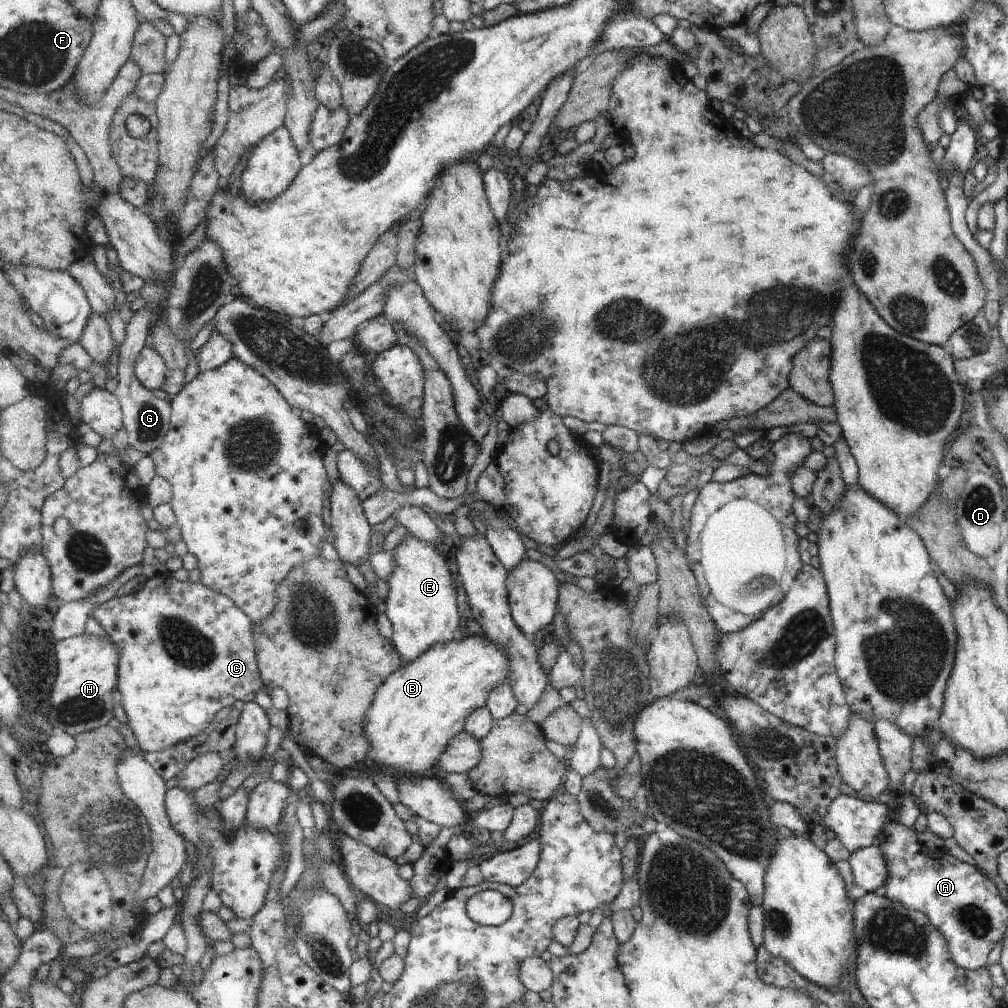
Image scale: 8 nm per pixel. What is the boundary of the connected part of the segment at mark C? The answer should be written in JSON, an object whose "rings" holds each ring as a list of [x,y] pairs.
{"rings":[[[170,572],[167,574],[157,573],[146,580],[141,590],[123,596],[114,596],[111,600],[99,605],[98,608],[95,608],[92,617],[104,629],[110,639],[117,643],[119,650],[121,650],[120,681],[118,684],[121,704],[126,712],[127,723],[130,725],[139,747],[144,753],[161,752],[161,750],[167,750],[171,746],[180,745],[181,742],[191,740],[193,736],[197,736],[203,730],[207,730],[209,724],[217,718],[220,710],[225,707],[233,707],[233,704],[239,702],[239,700],[245,703],[253,702],[255,694],[264,685],[256,655],[256,636],[253,619],[249,618],[249,615],[245,614],[245,611],[241,610],[237,603],[233,602],[232,598],[227,598],[224,594],[217,594],[213,587],[205,586],[200,581],[197,583],[187,580],[179,581],[175,576],[171,576]]]}

